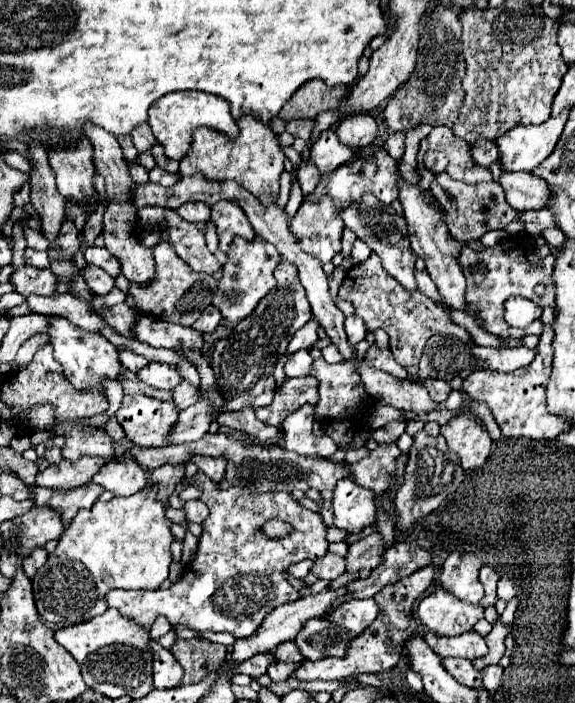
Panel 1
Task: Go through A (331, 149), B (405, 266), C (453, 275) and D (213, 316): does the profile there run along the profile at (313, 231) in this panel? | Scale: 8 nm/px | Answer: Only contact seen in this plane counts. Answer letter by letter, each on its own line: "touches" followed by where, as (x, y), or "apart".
A: touches (343, 165)
B: touches (357, 202)
C: touches (398, 187)
D: apart

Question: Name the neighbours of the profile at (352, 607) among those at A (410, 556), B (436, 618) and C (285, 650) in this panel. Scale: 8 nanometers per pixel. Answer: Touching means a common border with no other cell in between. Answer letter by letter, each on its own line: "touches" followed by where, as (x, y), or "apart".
A: touches (362, 598)
B: apart
C: apart

